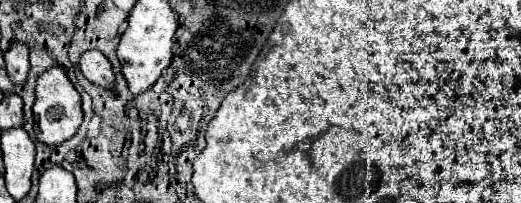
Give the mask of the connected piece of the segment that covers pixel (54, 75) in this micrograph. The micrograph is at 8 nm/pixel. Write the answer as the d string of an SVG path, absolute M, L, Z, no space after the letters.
M51 67L43 71L37 77L35 83L35 105L33 105L33 115L35 115L35 133L37 139L45 145L59 145L73 137L83 121L83 111L81 111L81 97L71 85L69 77L65 75L63 69Z

